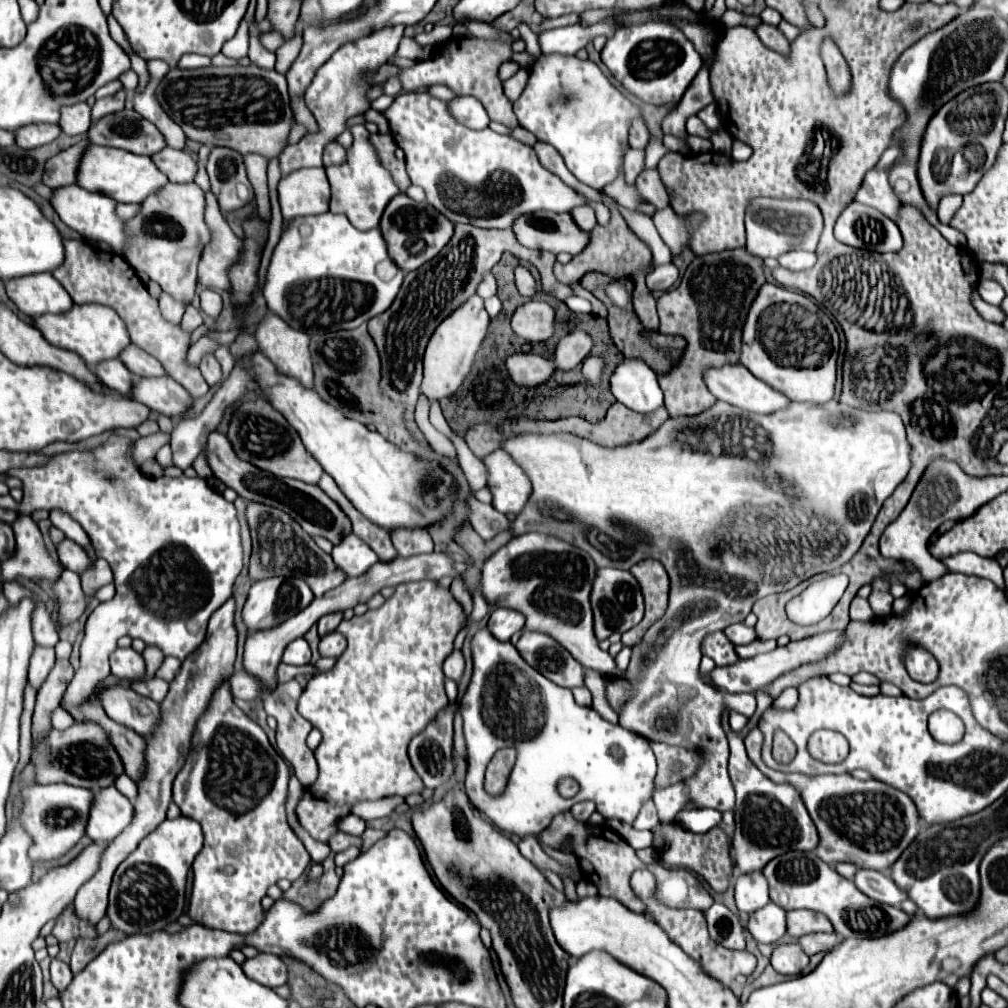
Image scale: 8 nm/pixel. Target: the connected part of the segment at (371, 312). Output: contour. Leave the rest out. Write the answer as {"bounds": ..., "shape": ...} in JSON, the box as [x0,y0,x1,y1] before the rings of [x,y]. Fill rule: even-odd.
{"bounds":[263,212,405,336],"shape":[[[325,212],[319,216],[297,216],[287,224],[269,262],[263,296],[273,314],[283,318],[291,328],[313,336],[317,332],[337,332],[341,328],[353,330],[385,312],[395,300],[403,278],[405,274],[401,268],[389,260],[385,240],[377,228],[363,232],[357,230],[343,214]]]}

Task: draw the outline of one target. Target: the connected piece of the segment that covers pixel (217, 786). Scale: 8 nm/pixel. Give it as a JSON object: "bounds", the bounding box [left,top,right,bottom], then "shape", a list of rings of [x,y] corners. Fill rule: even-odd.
{"bounds":[173,682,311,936],"shape":[[[225,682],[215,692],[205,716],[199,720],[193,734],[193,748],[183,770],[173,782],[173,802],[181,808],[183,816],[189,816],[201,824],[205,836],[205,846],[193,862],[195,882],[187,912],[199,924],[241,936],[253,934],[265,918],[261,898],[267,888],[277,884],[281,878],[299,878],[307,868],[311,858],[285,818],[287,782],[289,768],[285,760],[273,750],[261,726],[233,704],[229,684]]]}

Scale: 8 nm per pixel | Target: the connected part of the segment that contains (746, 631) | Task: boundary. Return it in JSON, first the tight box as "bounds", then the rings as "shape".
{"bounds":[723,624,757,644],"shape":[[[731,624],[731,626],[725,628],[723,632],[725,632],[725,636],[727,636],[733,644],[749,644],[749,642],[753,642],[753,640],[757,638],[755,628],[749,628],[749,626],[745,626],[745,624]]]}

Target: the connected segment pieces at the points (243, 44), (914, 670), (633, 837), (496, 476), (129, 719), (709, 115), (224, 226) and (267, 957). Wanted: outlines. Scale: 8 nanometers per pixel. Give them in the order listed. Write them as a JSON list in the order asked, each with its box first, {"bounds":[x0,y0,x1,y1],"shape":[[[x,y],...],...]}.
[{"bounds":[223,20,249,58],"shape":[[[243,20],[237,34],[223,46],[223,54],[227,58],[243,58],[247,56],[247,48],[249,48],[249,32],[247,32],[247,22]]]},{"bounds":[905,648,939,684],"shape":[[[913,648],[907,652],[905,656],[905,664],[907,664],[907,672],[913,680],[917,682],[923,682],[923,684],[929,684],[937,678],[937,672],[939,672],[939,664],[933,656],[929,656],[929,652],[925,650],[919,650],[919,648]]]},{"bounds":[607,820,651,850],"shape":[[[608,820],[607,826],[611,828],[617,834],[621,834],[621,838],[635,850],[641,850],[641,848],[649,848],[651,846],[651,832],[639,832],[635,830],[631,824],[625,824],[625,822],[619,822],[619,820]]]},{"bounds":[481,450,529,514],"shape":[[[503,450],[481,458],[487,468],[487,486],[493,494],[493,508],[503,514],[517,514],[529,498],[529,478]]]},{"bounds":[97,684,159,736],"shape":[[[113,684],[113,688],[109,686],[97,692],[97,700],[109,718],[133,728],[137,734],[147,736],[159,722],[159,704],[133,692],[129,686]]]},{"bounds":[697,102,721,130],"shape":[[[711,102],[709,106],[705,106],[697,116],[699,116],[709,128],[713,128],[713,130],[717,130],[717,128],[721,126],[721,116],[719,116],[719,110],[717,110],[717,104],[715,104],[715,102]]]},{"bounds":[197,192,241,290],"shape":[[[205,192],[205,224],[211,232],[211,240],[201,252],[197,282],[205,288],[229,290],[227,270],[241,252],[241,240],[231,232],[227,220],[217,210],[217,198],[211,192]]]},{"bounds":[241,952,287,988],"shape":[[[259,952],[255,958],[247,958],[241,964],[245,976],[249,976],[251,980],[267,986],[267,988],[275,988],[287,982],[287,968],[281,962],[279,956],[275,954],[265,954]]]}]

